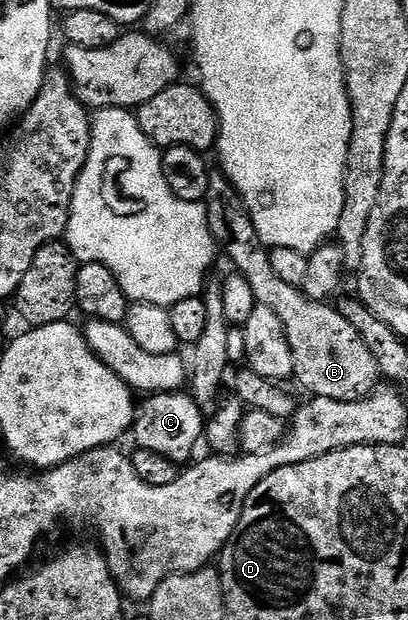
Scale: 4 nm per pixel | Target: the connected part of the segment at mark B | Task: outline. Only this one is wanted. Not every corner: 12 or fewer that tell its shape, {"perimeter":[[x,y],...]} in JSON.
{"perimeter":[[212,172],[209,231],[281,319],[294,380],[360,401],[373,351],[334,304],[277,276],[241,195]]}

